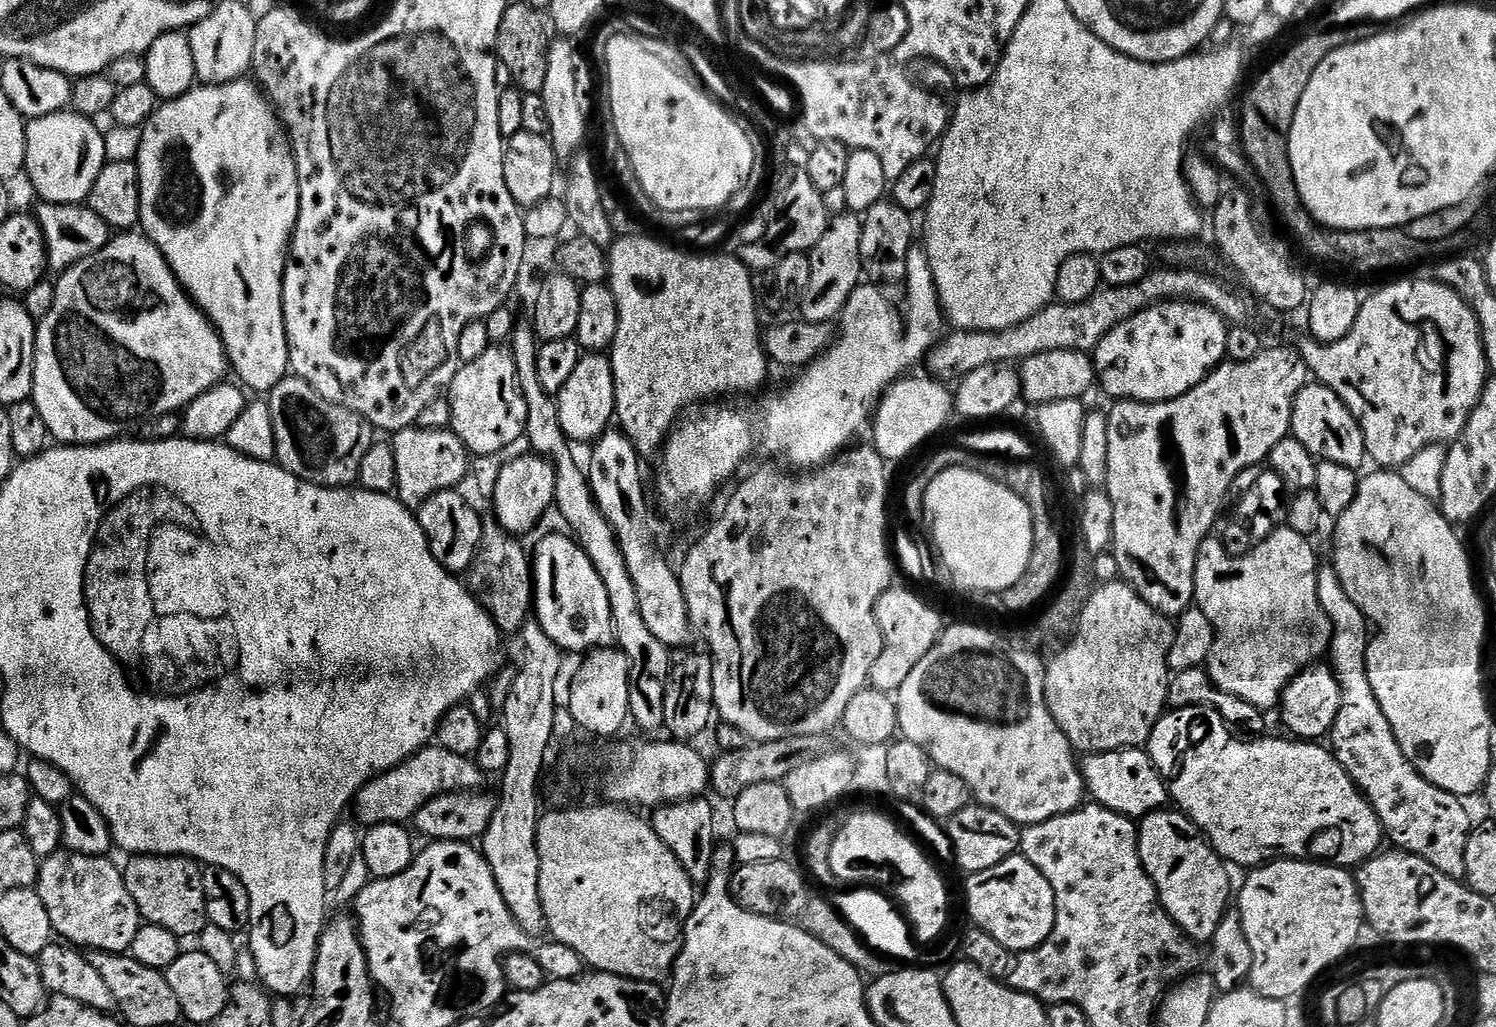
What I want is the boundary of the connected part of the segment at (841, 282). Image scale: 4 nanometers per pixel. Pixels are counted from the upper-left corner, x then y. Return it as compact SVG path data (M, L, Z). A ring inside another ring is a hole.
M847 210L833 215L828 222L826 234L818 238L818 242L810 253L810 286L806 290L804 299L798 305L799 315L810 322L827 324L835 321L844 308L844 303L854 294L856 288L861 287L862 258L862 226L863 219L857 213Z

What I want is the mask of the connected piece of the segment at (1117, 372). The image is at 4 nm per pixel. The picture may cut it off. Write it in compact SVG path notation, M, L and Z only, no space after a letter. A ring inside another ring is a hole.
M1166 300L1162 304L1155 304L1152 308L1142 310L1142 314L1134 314L1134 318L1122 322L1122 326L1114 326L1114 330L1110 330L1110 334L1106 334L1106 338L1100 340L1100 344L1094 353L1094 363L1099 387L1104 387L1112 395L1112 398L1116 400L1141 400L1147 404L1153 404L1154 402L1178 398L1182 394L1194 390L1194 386L1198 386L1198 382L1205 380L1212 372L1212 369L1225 359L1228 329L1229 325L1213 308L1207 308L1201 304L1194 304L1191 300Z

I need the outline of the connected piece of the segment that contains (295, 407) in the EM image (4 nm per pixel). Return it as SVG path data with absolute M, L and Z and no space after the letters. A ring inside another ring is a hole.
M295 374L278 382L267 393L266 403L274 424L275 463L319 488L347 488L357 483L358 466L374 442L374 429L367 420L322 398Z

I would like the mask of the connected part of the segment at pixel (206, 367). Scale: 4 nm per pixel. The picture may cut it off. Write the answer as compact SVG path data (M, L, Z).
M116 234L109 239L105 248L98 250L90 258L78 262L74 267L59 273L55 281L56 293L54 306L50 306L50 314L40 319L36 326L36 349L34 350L34 366L32 367L31 400L38 406L38 414L42 414L42 422L46 422L49 437L64 446L83 446L85 444L102 444L125 435L124 428L139 425L149 416L179 413L198 394L210 390L225 379L226 357L224 343L220 341L215 328L208 317L193 304L187 292L181 288L176 276L168 268L164 256L153 246L152 241L143 234Z

